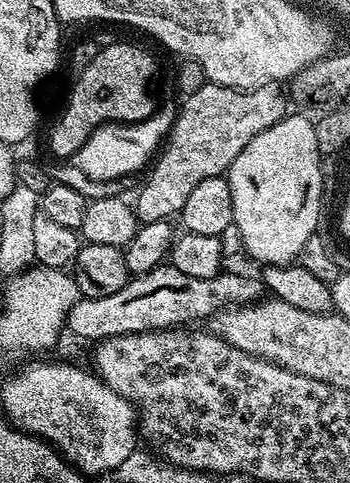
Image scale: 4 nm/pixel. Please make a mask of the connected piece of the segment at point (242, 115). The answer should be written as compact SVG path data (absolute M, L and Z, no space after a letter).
M205 82L195 93L186 95L177 108L177 116L173 120L173 127L169 129L167 139L160 149L159 155L152 161L148 169L149 181L141 188L141 193L135 199L135 211L141 224L150 224L156 220L169 220L176 217L183 210L183 202L191 195L191 190L203 182L203 178L225 176L231 162L239 158L243 146L251 142L263 130L275 126L287 114L287 92L280 83L264 84L258 88L228 88L222 84Z

